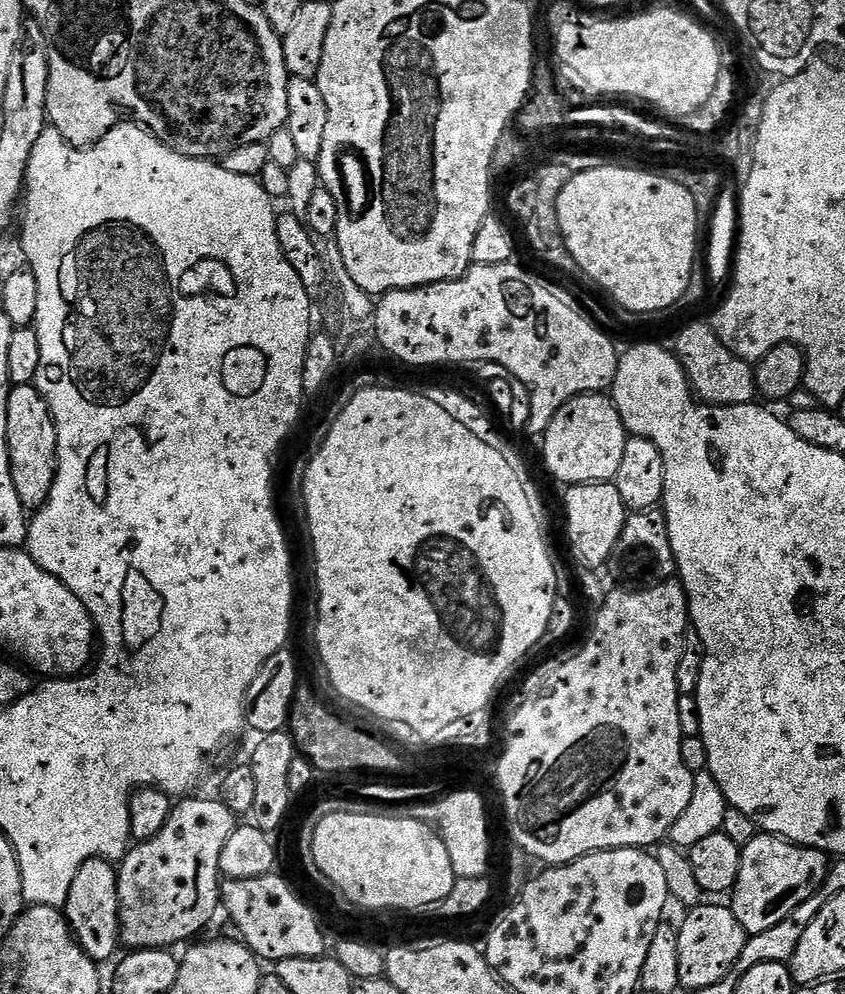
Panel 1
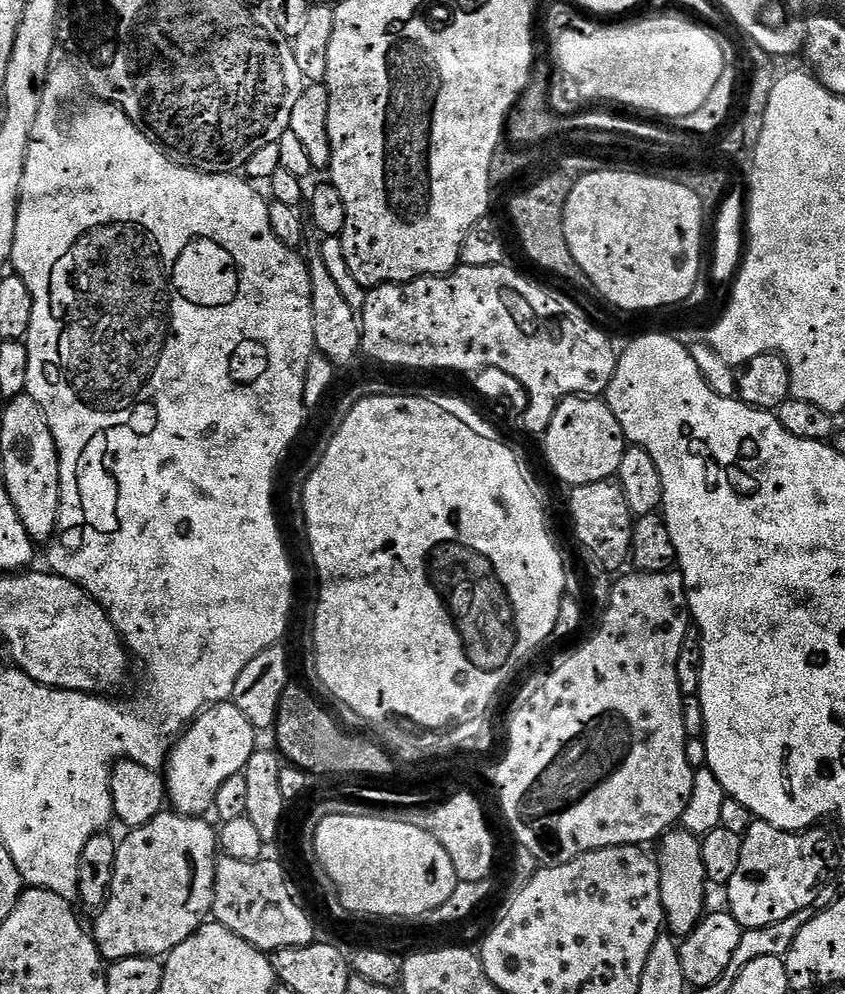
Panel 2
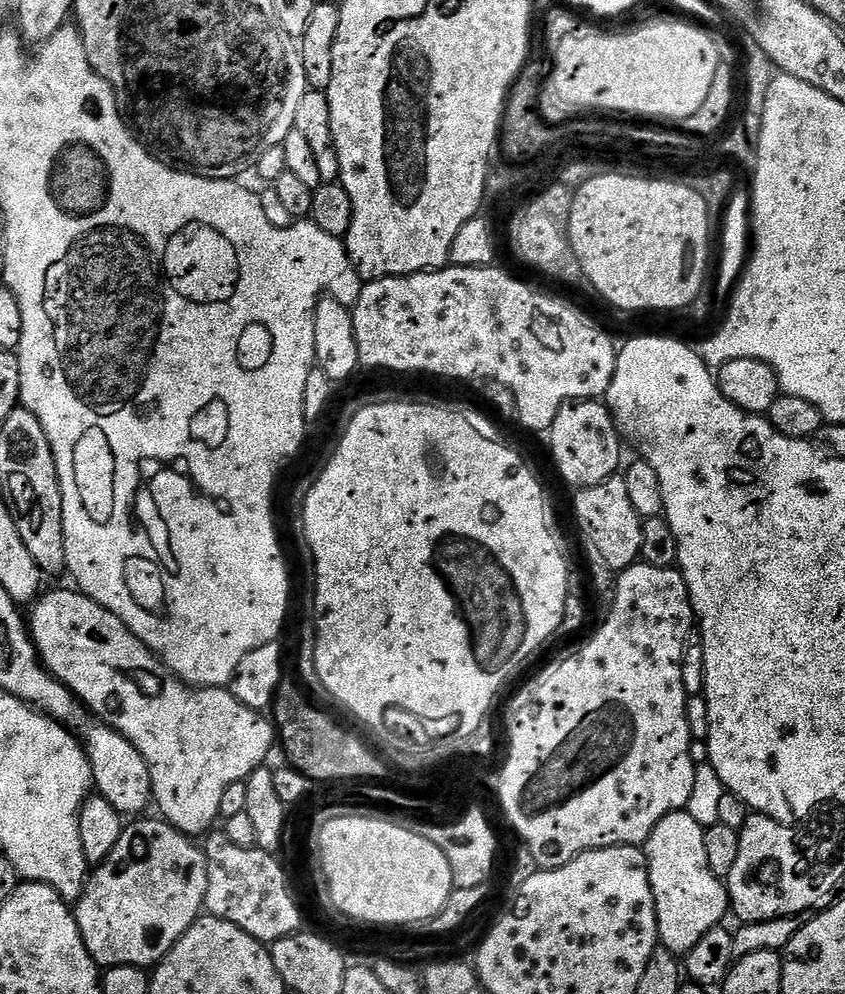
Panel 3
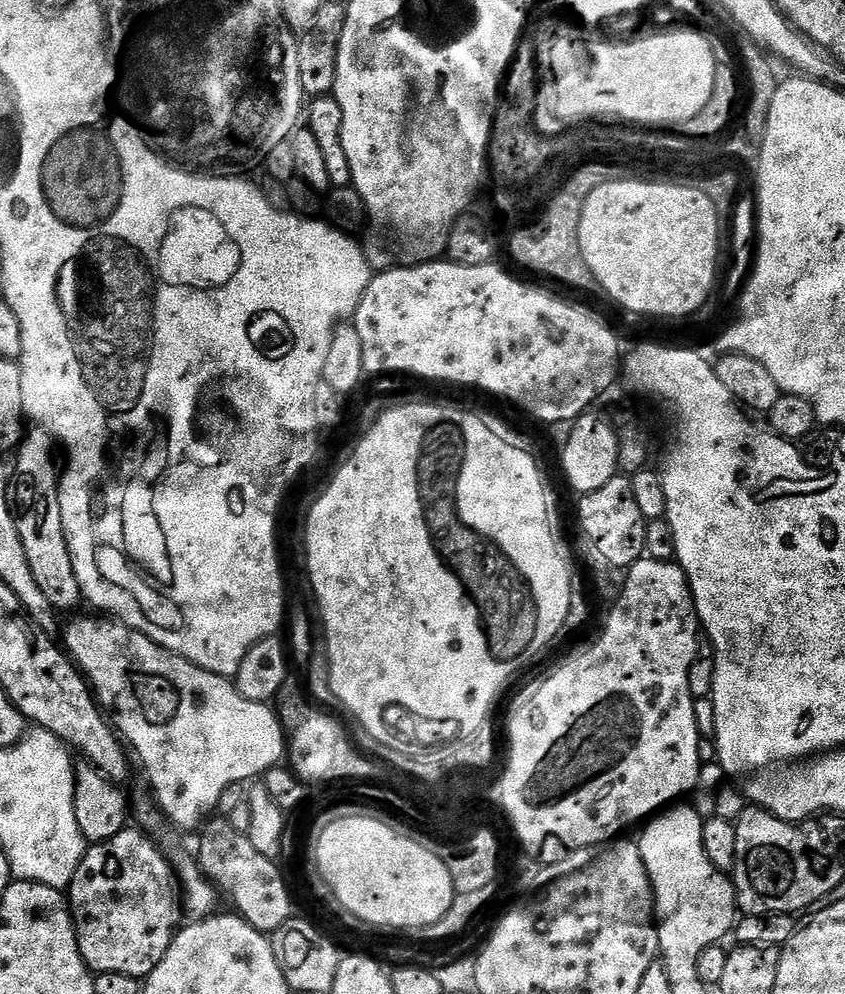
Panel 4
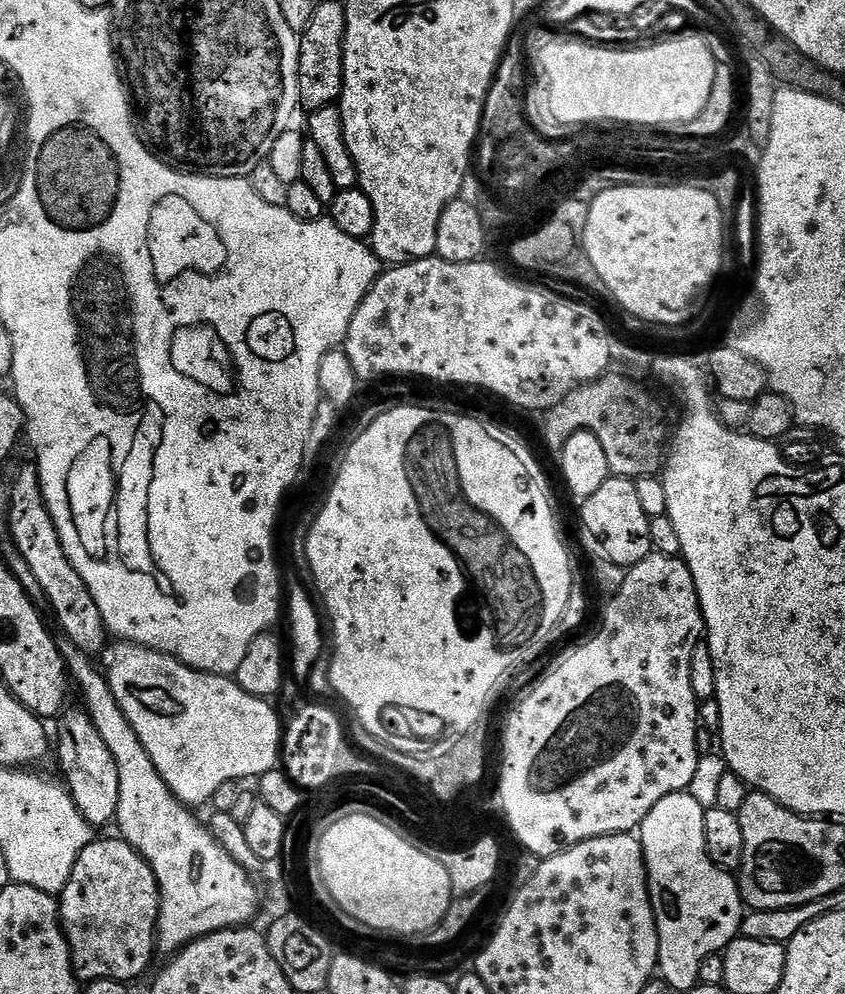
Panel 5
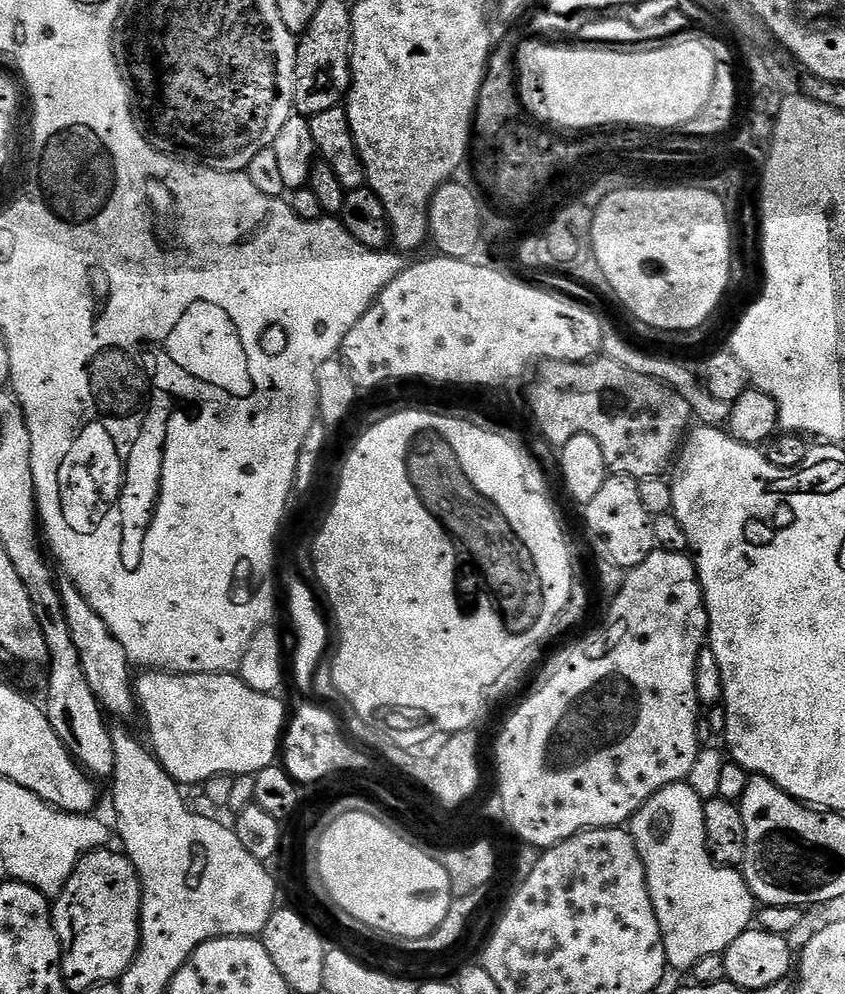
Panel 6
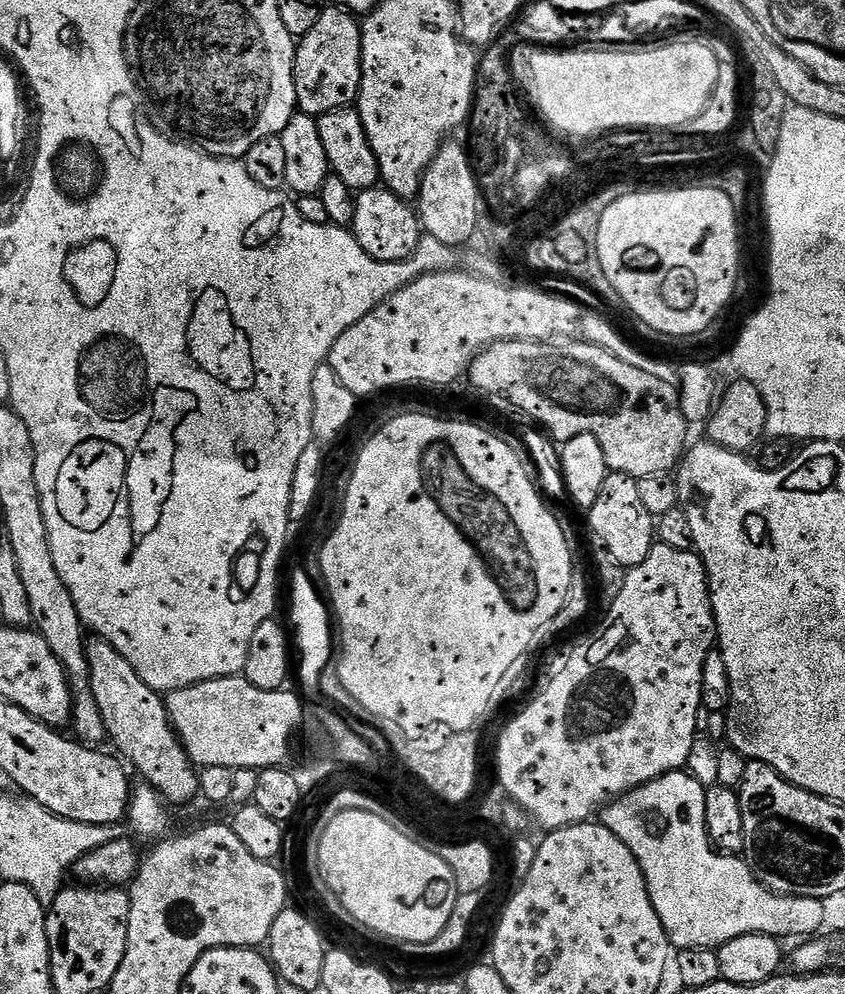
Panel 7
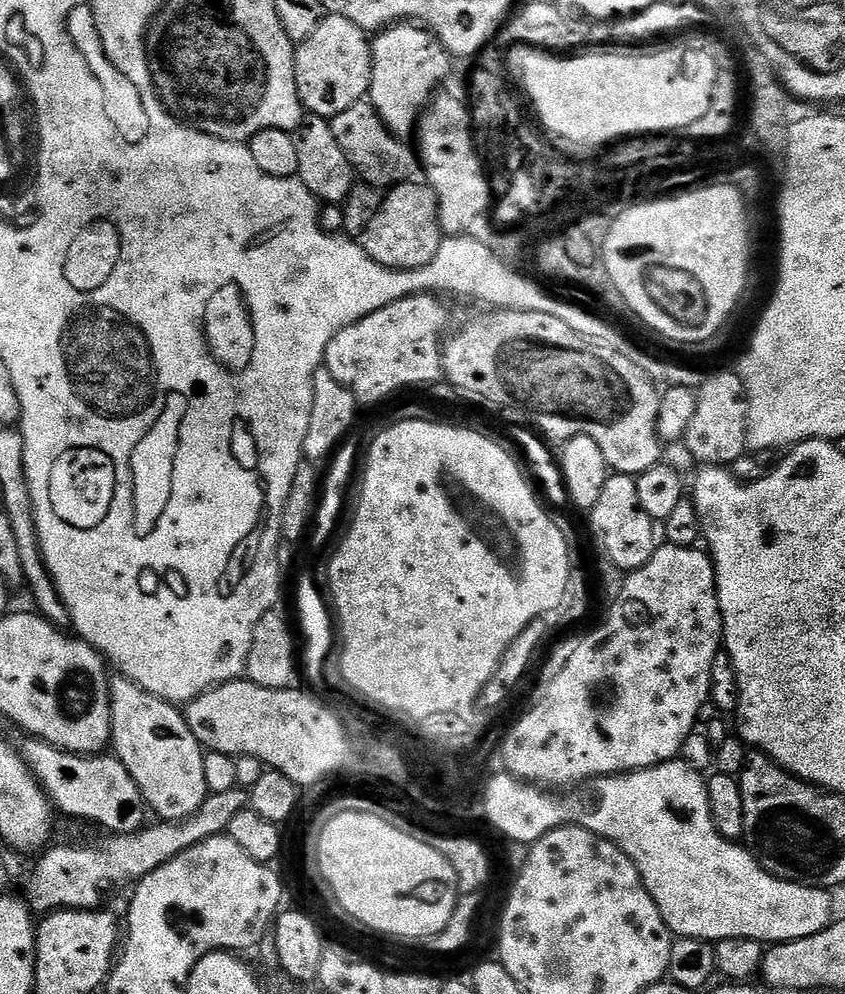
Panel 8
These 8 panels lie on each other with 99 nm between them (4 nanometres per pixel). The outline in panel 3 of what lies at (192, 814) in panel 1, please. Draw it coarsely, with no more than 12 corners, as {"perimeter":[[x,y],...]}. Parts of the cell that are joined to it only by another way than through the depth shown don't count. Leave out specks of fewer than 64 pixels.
{"perimeter":[[136,818],[74,905],[101,969],[151,969],[205,911],[207,858]]}

